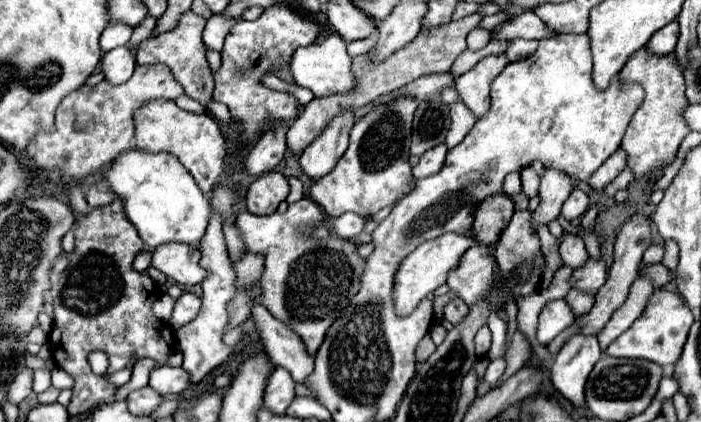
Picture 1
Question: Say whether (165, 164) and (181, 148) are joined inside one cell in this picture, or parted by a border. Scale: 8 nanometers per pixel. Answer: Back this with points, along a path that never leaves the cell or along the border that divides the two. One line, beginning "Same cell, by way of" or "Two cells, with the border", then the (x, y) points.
Two cells, with the border (135, 147), (145, 151), (169, 152), (171, 155), (176, 156), (188, 169), (198, 188), (205, 195), (210, 196)

